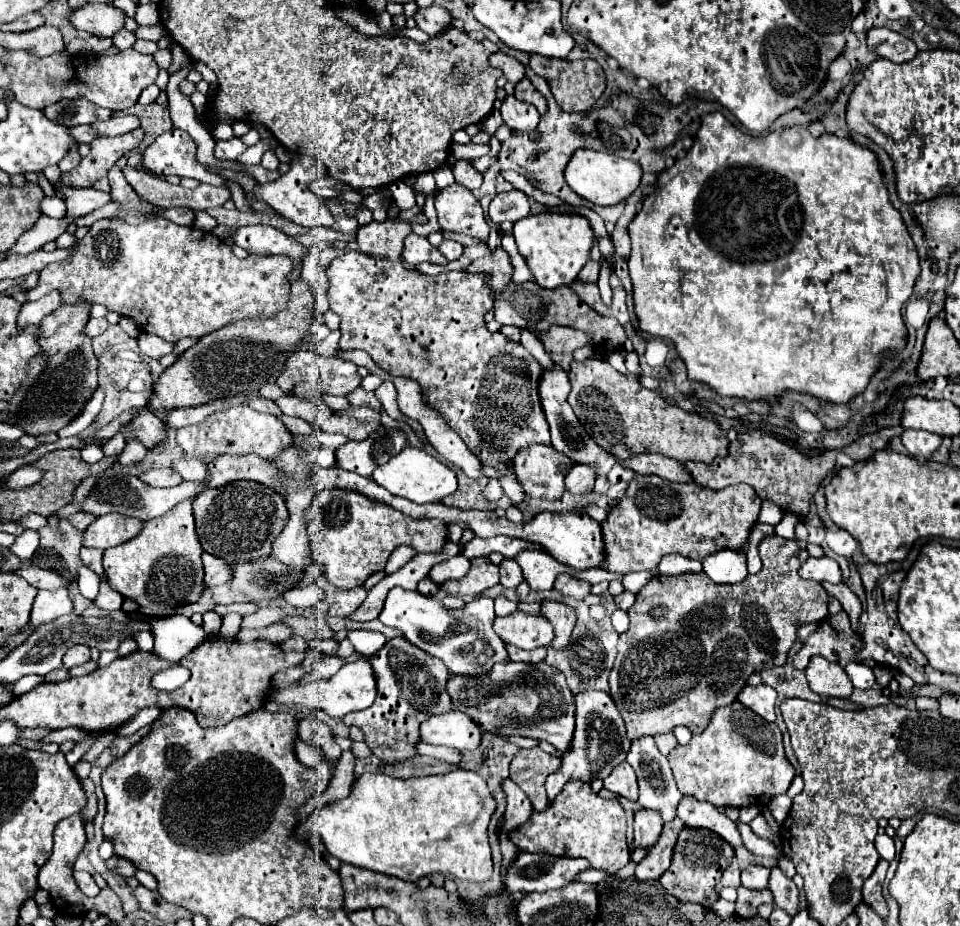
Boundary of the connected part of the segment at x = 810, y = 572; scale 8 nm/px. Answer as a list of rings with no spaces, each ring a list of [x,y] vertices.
[[[809,557],[801,569],[799,575],[803,579],[813,579],[813,581],[829,581],[829,583],[841,583],[841,569],[835,559],[831,557],[819,557],[813,559]]]

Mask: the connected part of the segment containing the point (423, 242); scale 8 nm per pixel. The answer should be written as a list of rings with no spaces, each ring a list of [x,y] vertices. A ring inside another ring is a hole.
[[[411,233],[405,237],[405,261],[415,265],[415,257],[417,259],[427,259],[431,263],[437,265],[447,265],[447,259],[439,253],[437,247],[433,247],[425,237],[417,237]]]

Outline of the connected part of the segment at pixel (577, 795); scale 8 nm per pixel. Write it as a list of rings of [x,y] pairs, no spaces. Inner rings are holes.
[[[569,781],[547,811],[533,813],[531,821],[519,827],[511,837],[521,851],[549,853],[555,857],[585,857],[593,869],[617,873],[629,863],[625,827],[625,811],[617,799],[601,799],[589,783]]]

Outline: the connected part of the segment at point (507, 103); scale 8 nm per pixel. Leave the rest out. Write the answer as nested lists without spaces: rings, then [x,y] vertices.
[[[507,95],[503,105],[501,105],[501,115],[503,115],[503,121],[509,129],[513,131],[533,131],[535,125],[539,125],[539,111],[535,107],[531,107],[531,103],[523,103],[523,101],[517,101],[513,95]]]

